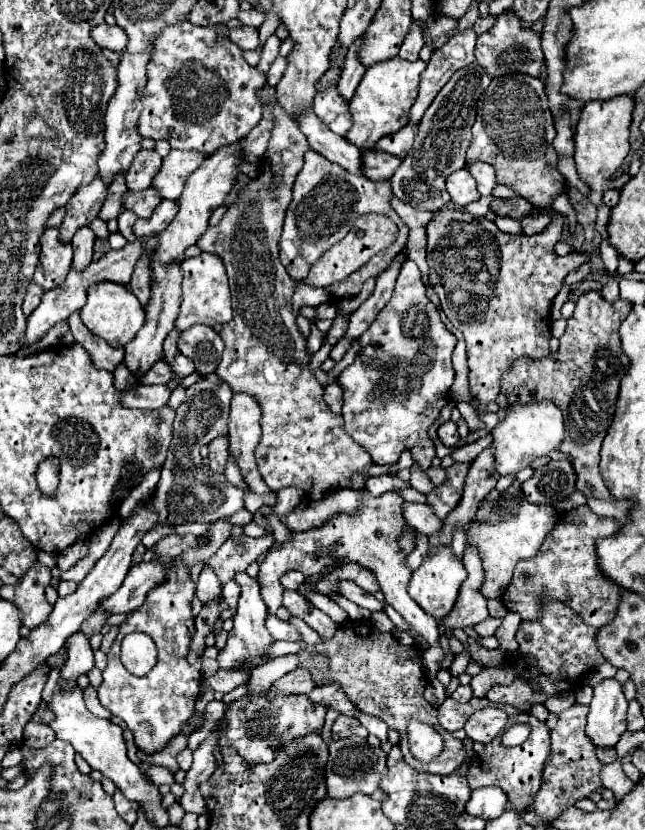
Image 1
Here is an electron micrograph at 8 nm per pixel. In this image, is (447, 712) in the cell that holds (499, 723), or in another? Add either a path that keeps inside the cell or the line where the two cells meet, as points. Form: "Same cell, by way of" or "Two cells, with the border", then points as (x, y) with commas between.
Two cells, with the border (464, 728), (466, 721), (468, 721), (468, 719), (474, 713), (476, 713), (477, 710), (479, 710), (479, 708), (486, 708), (489, 704)

